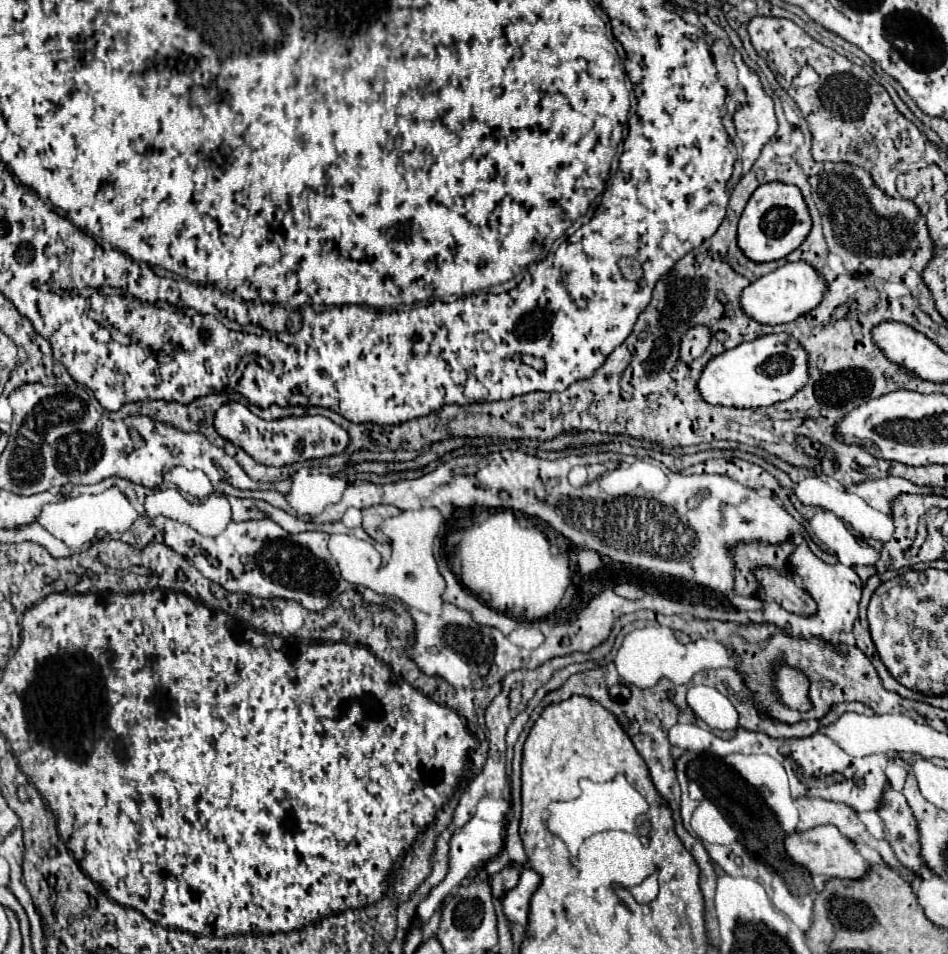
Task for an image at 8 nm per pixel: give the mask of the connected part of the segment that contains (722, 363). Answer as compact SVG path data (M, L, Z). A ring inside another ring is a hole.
M772 333L714 357L702 371L698 391L704 401L728 407L770 407L796 395L808 383L808 353L788 333Z

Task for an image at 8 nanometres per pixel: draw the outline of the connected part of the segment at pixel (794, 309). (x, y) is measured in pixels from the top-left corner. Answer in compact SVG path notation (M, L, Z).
M796 261L796 263L786 263L784 267L750 283L742 291L740 303L744 313L748 313L752 319L768 325L778 325L778 323L794 321L796 317L802 317L804 313L810 313L812 309L816 309L824 299L826 289L828 285L818 269L814 269L806 261Z

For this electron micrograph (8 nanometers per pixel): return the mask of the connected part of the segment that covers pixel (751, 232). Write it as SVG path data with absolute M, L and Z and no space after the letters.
M766 183L760 185L738 223L738 247L744 251L746 257L750 257L756 263L764 261L776 261L786 255L790 255L794 249L798 249L804 239L808 237L812 229L812 217L808 213L806 201L796 185L788 183Z

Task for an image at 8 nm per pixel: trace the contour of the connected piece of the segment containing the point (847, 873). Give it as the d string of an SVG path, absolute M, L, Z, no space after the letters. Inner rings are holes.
M818 825L818 827L812 827L808 831L790 833L784 839L784 849L798 865L802 865L808 870L811 877L817 875L818 882L824 884L834 877L860 879L870 867L870 863L854 849L854 845L834 825Z

